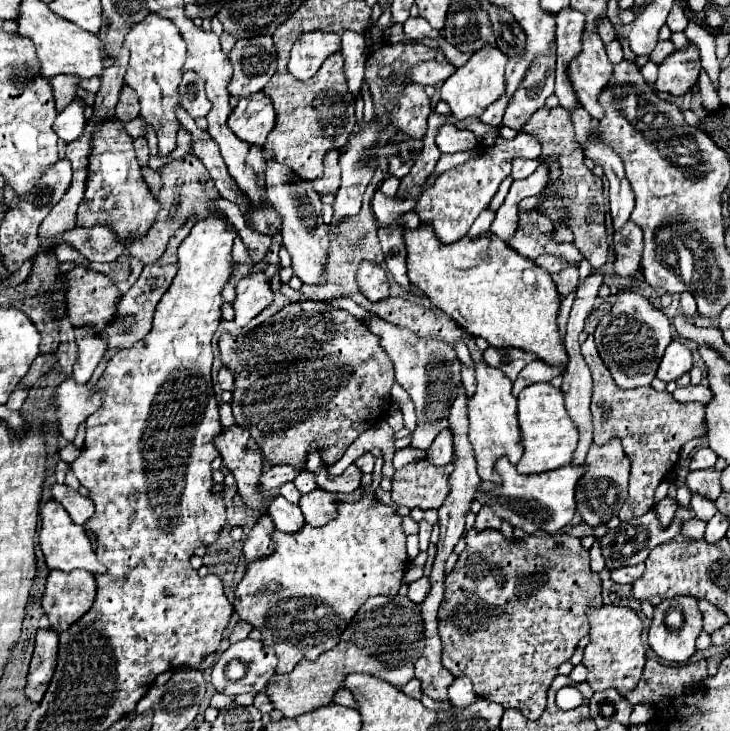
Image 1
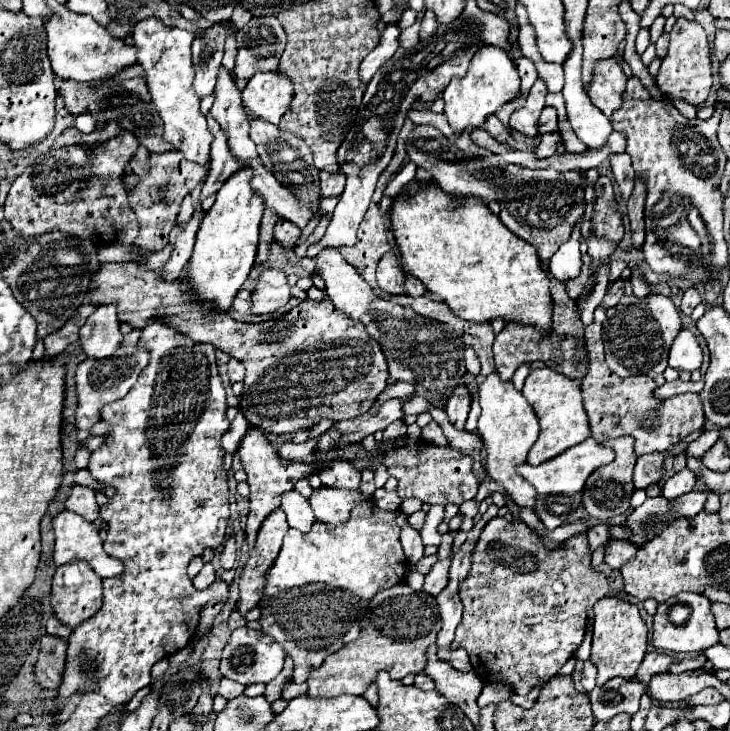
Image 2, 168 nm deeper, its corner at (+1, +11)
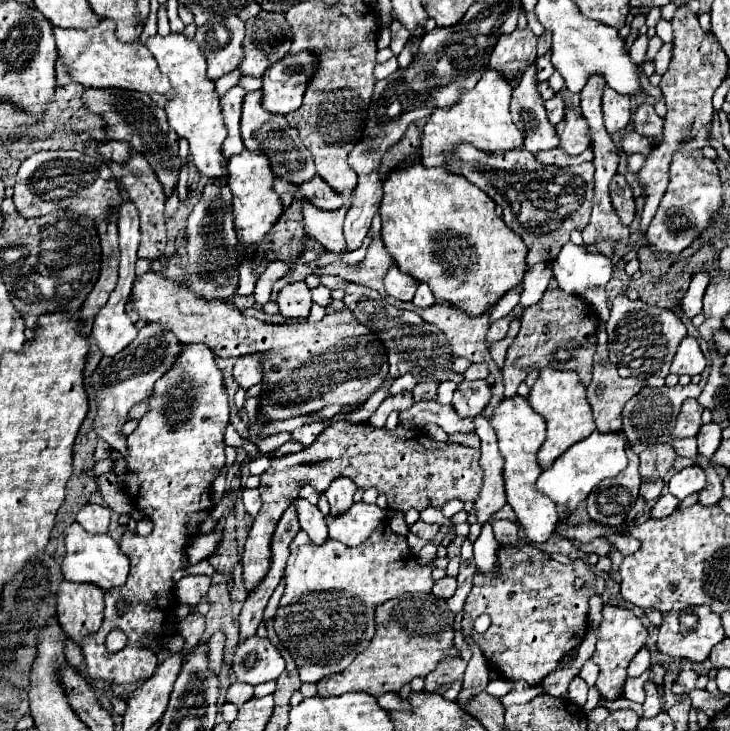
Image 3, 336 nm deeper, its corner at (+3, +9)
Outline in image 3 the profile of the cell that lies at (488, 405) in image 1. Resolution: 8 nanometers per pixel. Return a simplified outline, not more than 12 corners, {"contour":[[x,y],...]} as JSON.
{"contour":[[526,398],[488,422],[504,456],[506,500],[528,542],[554,532],[556,504],[536,492],[544,420]]}

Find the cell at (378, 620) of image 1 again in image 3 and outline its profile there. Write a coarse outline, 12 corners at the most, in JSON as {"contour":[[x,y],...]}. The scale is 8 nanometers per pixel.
{"contour":[[434,594],[376,610],[376,634],[322,698],[380,696],[454,654],[454,614]]}

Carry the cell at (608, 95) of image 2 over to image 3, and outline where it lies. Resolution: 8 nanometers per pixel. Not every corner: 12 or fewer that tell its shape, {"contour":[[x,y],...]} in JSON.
{"contour":[[606,86],[602,114],[610,134],[632,120],[630,96]]}

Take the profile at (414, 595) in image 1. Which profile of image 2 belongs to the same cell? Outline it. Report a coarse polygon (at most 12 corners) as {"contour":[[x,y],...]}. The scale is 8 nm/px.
{"contour":[[438,560],[422,590],[440,594],[448,584],[448,560]]}

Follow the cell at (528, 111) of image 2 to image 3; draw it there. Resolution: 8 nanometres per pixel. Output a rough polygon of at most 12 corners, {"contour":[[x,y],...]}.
{"contour":[[531,64],[512,94],[512,118],[530,152],[558,146]]}

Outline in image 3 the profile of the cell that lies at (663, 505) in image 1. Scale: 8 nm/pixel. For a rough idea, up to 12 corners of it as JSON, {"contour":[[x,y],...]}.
{"contour":[[700,466],[676,472],[668,482],[678,500],[700,492],[706,474]]}

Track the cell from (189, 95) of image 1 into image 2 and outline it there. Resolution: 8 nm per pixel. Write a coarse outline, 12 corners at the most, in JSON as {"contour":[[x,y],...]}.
{"contour":[[216,22],[192,42],[194,90],[210,96],[236,28]]}

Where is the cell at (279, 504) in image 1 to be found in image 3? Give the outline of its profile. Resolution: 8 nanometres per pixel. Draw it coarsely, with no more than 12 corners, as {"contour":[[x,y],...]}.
{"contour":[[296,498],[300,528],[314,544],[328,538],[324,514],[304,498]]}

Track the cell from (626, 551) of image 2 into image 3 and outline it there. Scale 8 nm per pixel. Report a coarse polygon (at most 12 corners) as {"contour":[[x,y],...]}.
{"contour":[[604,536],[580,548],[582,552],[596,552],[610,556],[614,544]]}

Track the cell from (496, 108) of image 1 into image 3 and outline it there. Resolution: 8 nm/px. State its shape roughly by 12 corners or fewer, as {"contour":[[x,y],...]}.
{"contour":[[548,52],[536,60],[538,82],[552,76],[554,66]]}

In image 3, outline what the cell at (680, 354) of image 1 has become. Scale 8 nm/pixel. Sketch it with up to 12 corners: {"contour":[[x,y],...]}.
{"contour":[[686,336],[678,346],[670,372],[702,374],[706,358],[696,338]]}

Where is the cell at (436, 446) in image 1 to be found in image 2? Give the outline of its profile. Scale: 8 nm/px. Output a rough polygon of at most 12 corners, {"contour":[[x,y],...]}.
{"contour":[[460,382],[446,402],[446,414],[464,430],[472,394]]}

